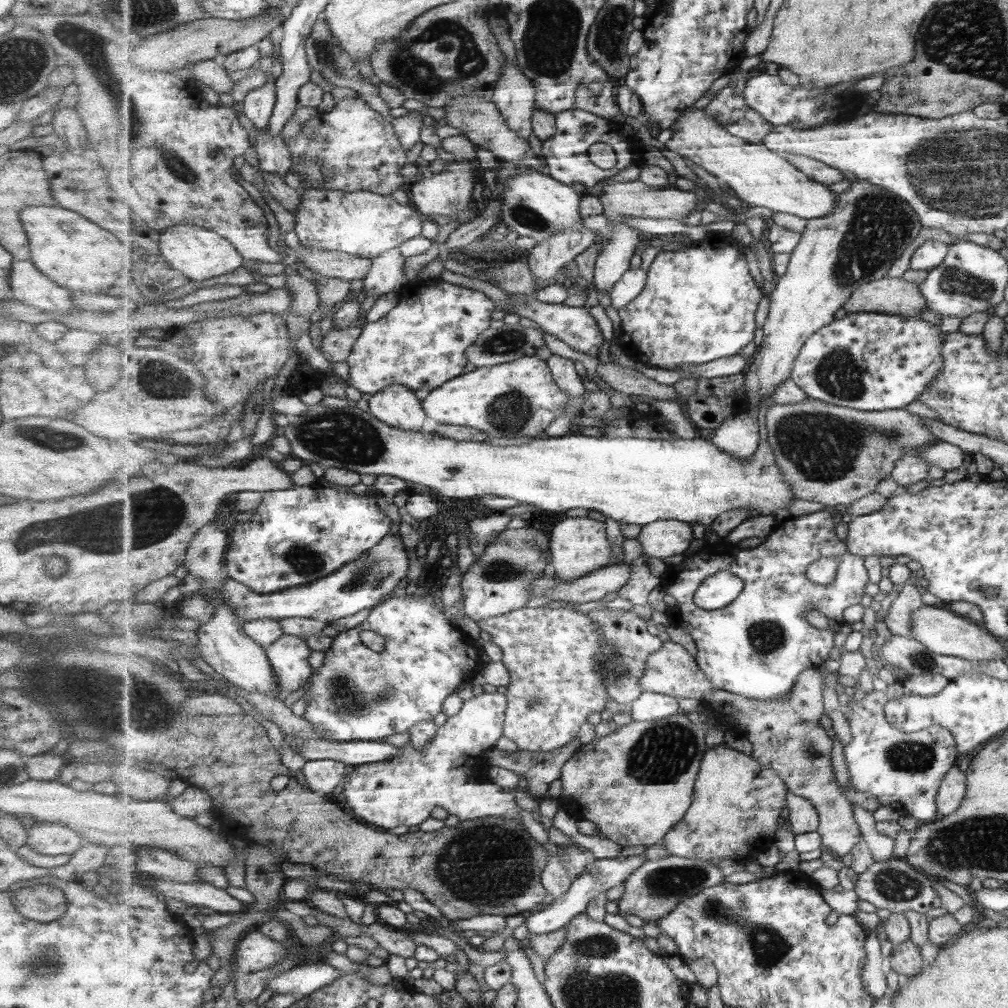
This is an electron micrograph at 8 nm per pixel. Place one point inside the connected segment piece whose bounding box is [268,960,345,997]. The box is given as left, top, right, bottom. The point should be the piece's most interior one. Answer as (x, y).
(306, 979)

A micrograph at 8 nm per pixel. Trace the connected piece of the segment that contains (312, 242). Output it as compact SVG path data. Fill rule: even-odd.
M306 189L295 214L295 232L302 246L314 246L373 259L414 239L427 218L412 205L371 191Z

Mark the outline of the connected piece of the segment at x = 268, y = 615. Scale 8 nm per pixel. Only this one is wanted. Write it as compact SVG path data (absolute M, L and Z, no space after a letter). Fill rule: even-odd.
M397 532L395 535L388 535L377 547L365 553L357 561L347 564L347 567L340 568L337 572L311 585L272 594L260 594L229 577L221 592L217 594L217 599L226 602L242 622L243 620L281 620L301 617L331 623L333 620L355 616L365 608L379 605L379 600L383 600L389 592L395 592L395 588L397 590L399 581L407 576L408 566L405 545Z

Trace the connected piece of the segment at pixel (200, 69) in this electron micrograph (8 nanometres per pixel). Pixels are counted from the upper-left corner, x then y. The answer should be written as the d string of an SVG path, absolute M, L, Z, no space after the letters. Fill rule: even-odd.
M209 60L187 67L192 80L200 81L203 85L215 89L218 94L230 94L235 87L235 80L221 65L221 60Z

